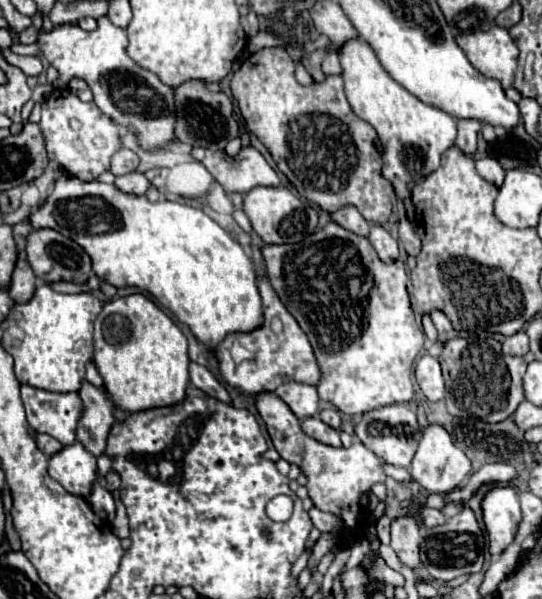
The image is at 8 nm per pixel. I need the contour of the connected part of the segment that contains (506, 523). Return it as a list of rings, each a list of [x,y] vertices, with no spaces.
[[[491,488],[481,500],[481,510],[489,534],[489,550],[491,554],[501,554],[513,542],[521,522],[521,506],[515,488]]]

